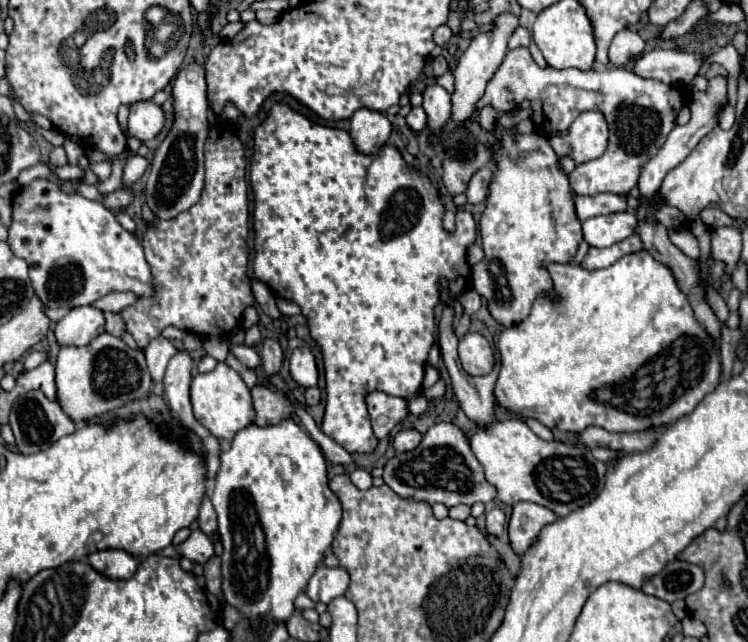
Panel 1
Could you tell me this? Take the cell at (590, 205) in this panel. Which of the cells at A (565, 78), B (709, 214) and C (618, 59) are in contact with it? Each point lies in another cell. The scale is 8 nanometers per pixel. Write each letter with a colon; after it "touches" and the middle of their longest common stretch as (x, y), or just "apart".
A: touches (601, 192)
B: apart
C: apart

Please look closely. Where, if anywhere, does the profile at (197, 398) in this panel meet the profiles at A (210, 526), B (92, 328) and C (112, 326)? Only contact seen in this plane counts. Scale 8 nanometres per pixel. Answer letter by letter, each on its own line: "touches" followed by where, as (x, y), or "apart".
A: apart
B: apart
C: apart

